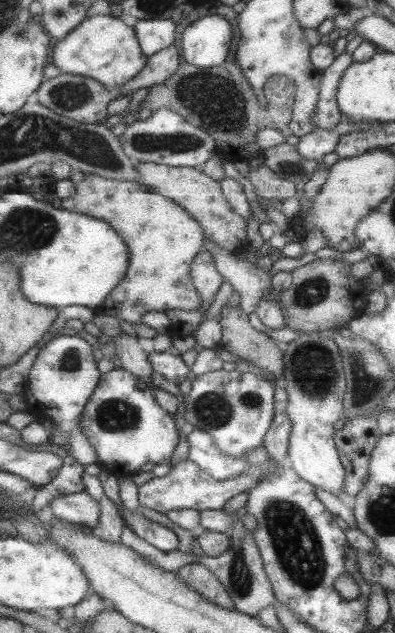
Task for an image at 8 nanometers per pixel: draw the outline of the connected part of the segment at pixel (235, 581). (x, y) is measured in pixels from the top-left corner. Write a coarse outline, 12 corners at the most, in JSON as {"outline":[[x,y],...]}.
{"outline":[[236,511],[229,550],[196,555],[234,610],[254,616],[276,604],[252,533]]}

